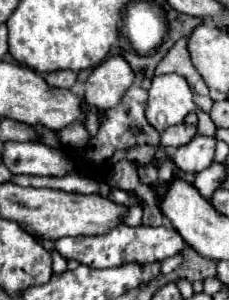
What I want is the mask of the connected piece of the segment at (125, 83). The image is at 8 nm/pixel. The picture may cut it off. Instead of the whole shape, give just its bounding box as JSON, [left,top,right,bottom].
[86,56,134,110]

